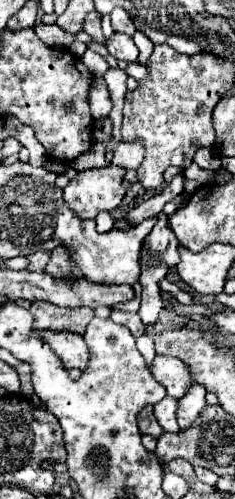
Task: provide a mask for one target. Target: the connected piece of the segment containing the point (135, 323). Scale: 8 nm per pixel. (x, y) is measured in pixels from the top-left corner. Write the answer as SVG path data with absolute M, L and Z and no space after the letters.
M113 310L111 312L111 320L117 322L117 324L127 326L133 336L143 336L145 334L145 326L143 326L143 322L141 322L141 318L137 314L123 312L123 310Z

